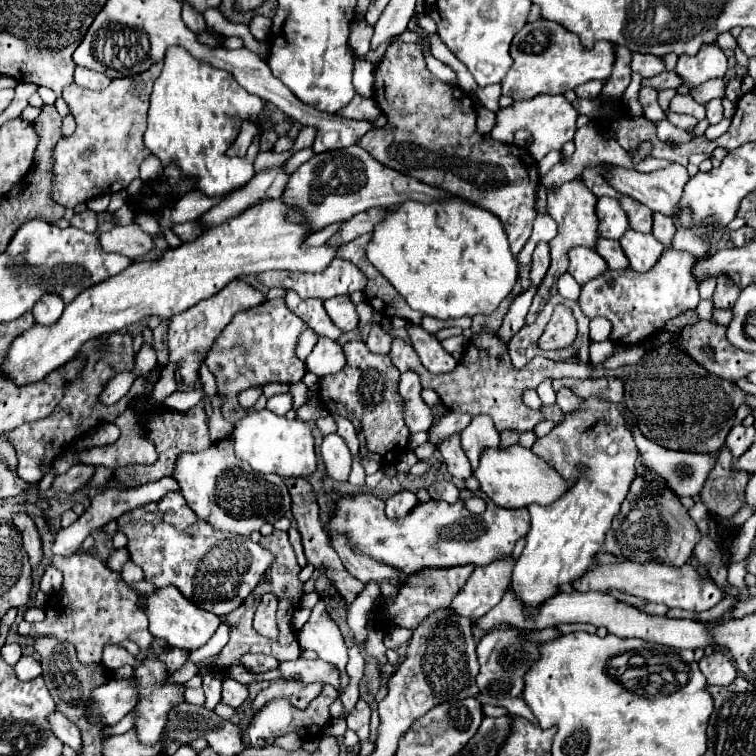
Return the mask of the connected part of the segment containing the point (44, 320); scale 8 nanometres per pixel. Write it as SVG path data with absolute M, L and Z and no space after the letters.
M45 294L33 308L33 318L35 322L43 326L51 326L59 320L59 314L63 314L63 300L55 294Z

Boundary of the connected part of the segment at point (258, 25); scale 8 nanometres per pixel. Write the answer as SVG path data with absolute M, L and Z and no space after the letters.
M255 16L249 24L249 30L257 40L267 40L271 34L271 20L265 16Z

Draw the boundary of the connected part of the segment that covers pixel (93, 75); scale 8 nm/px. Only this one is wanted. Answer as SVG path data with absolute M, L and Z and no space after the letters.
M77 66L75 68L75 84L79 84L81 88L89 88L89 90L103 90L109 86L109 78L105 74L99 74L99 72L93 72L93 70L87 70L87 68L81 68Z

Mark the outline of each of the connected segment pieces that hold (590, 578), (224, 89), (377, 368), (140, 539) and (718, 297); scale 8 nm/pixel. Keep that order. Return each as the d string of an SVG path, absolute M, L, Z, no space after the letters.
M623 562L623 564L607 564L597 566L583 574L579 580L573 582L573 588L577 592L591 592L591 590L623 590L633 596L645 598L655 604L665 604L669 608L683 608L693 614L705 612L719 604L725 594L721 588L707 576L701 576L697 568L685 564L681 568L665 566L665 564L635 564L635 562Z
M169 48L163 72L151 92L145 146L161 160L163 168L175 162L181 176L195 180L195 188L203 194L211 198L225 196L253 178L253 162L259 154L259 146L249 148L243 158L231 158L227 150L235 142L241 122L269 124L271 120L263 118L265 112L267 104L241 88L229 72L191 58L183 48Z
M361 340L347 342L343 346L347 364L337 372L321 378L319 394L327 408L349 418L361 442L361 454L373 458L379 464L393 464L409 442L409 428L403 418L405 402L399 394L399 370L387 354L371 354Z
M179 490L167 494L167 498L161 498L159 502L153 502L153 504L135 508L129 514L123 514L117 520L117 524L119 524L119 530L129 538L127 550L131 554L131 560L143 568L145 582L151 582L155 586L173 584L187 600L195 602L199 608L213 612L217 616L223 616L239 608L241 602L255 590L261 574L273 562L273 556L267 550L263 550L259 544L251 542L249 538L239 536L235 532L217 532L205 520L199 520L193 514L193 510L187 506Z
M717 278L717 288L713 294L715 308L733 308L739 292L741 290L731 282L731 278Z

